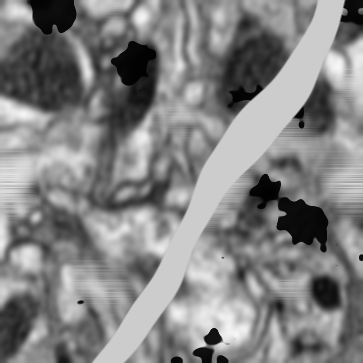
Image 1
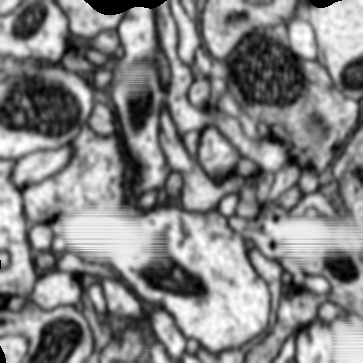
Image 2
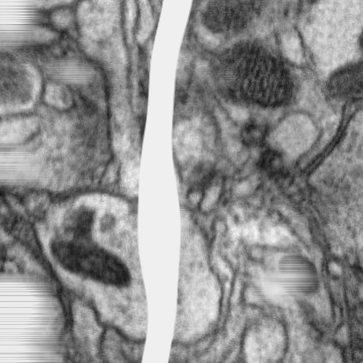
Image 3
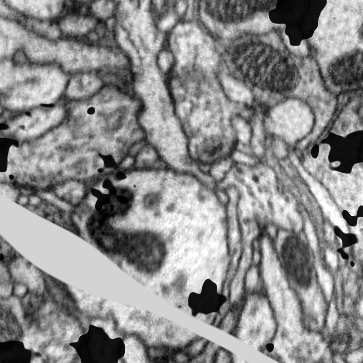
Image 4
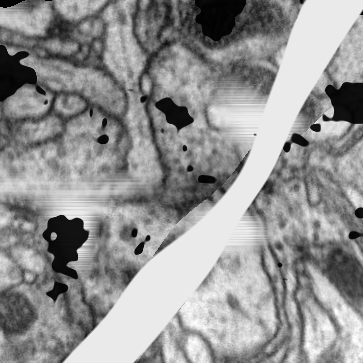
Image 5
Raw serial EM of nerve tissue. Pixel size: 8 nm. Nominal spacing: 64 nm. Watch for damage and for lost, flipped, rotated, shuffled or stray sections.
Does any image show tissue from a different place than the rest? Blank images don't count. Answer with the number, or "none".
none

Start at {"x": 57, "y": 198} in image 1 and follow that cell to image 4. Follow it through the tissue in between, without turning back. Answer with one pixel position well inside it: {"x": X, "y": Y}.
{"x": 72, "y": 191}

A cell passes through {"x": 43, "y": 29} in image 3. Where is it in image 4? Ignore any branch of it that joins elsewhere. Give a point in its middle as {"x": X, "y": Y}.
{"x": 72, "y": 26}

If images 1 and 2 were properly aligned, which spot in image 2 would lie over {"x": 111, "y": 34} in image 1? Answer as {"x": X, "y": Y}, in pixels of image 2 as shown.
{"x": 100, "y": 52}

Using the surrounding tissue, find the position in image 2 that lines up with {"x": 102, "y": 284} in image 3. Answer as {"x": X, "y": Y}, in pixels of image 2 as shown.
{"x": 183, "y": 300}

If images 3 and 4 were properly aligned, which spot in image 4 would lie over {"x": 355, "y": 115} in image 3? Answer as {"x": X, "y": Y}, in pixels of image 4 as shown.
{"x": 347, "y": 107}

